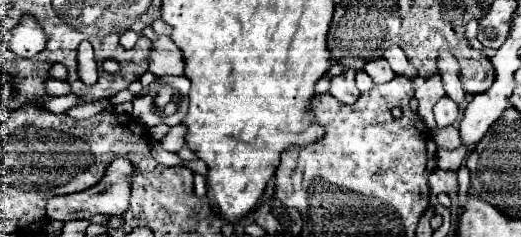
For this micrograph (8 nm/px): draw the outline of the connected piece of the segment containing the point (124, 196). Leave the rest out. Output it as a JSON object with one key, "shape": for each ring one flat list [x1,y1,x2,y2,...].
{"shape":[[116,157,102,181,98,181,98,185,92,185,84,191,78,191,78,193,72,193,72,195,60,195,60,197,54,197,48,201,48,219,58,219,58,221,72,221,72,219,90,219,94,217,96,213,104,213,104,215,122,215,128,205,130,205,130,191,132,191,132,175,134,175,134,165,132,161,128,161,126,157]]}

